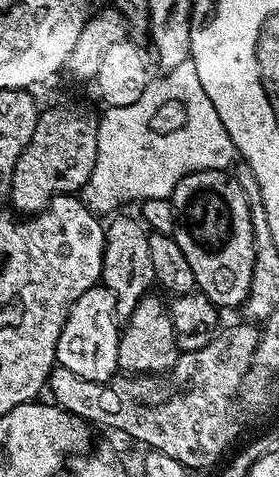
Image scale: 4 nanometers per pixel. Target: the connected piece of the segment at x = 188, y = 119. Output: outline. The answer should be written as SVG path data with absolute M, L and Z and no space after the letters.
M188 60L184 63L182 63L181 66L178 66L174 70L168 71L167 76L163 76L167 78L157 78L154 77L150 82L145 86L145 91L143 92L143 96L139 96L139 100L135 100L135 104L123 104L122 106L110 106L108 109L106 109L104 112L105 115L100 115L99 121L97 123L97 155L95 156L95 168L91 172L91 176L87 180L87 184L85 185L84 191L83 191L83 201L86 206L89 207L90 210L93 211L94 214L98 216L106 216L105 214L112 215L114 212L112 210L117 210L120 208L121 205L124 204L124 202L133 202L136 200L136 198L139 198L138 200L146 200L151 198L159 198L159 199L168 199L170 195L172 195L174 188L177 187L179 184L179 180L182 178L185 174L190 174L191 172L199 172L200 170L224 170L228 171L230 167L234 165L233 158L235 159L235 151L233 148L233 141L231 140L231 136L229 135L229 130L227 128L223 128L223 120L219 120L219 112L215 112L215 104L211 104L211 100L207 100L207 92L203 92L203 84L199 84L199 72L195 72L195 64L192 62L192 60Z

